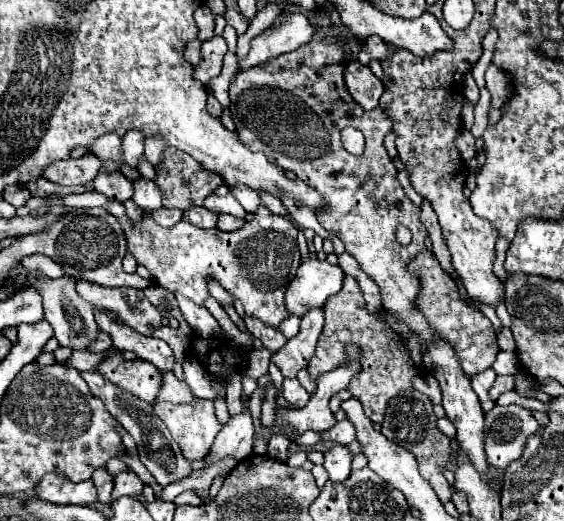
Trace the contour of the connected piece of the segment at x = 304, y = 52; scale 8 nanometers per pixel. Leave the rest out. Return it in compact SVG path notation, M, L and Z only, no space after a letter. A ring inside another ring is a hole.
M316 30L308 46L238 72L230 84L230 114L238 138L248 150L266 154L272 164L294 172L298 180L312 186L322 196L324 208L316 210L318 222L344 242L346 252L354 256L360 268L378 284L382 308L424 340L422 362L440 384L442 406L458 430L456 442L464 448L476 470L484 470L488 462L482 446L484 412L480 400L472 390L470 378L464 374L454 348L430 328L426 316L416 308L420 278L416 272L408 270L408 264L424 250L428 232L420 222L420 208L404 194L396 178L396 166L384 150L382 140L392 130L390 118L380 106L370 112L362 110L346 90L346 66L328 62L346 62L342 42L334 40L332 34L322 38L320 30ZM346 126L354 126L364 134L366 148L362 156L344 150L340 132ZM398 224L404 224L412 232L412 242L408 246L402 246L396 240Z

